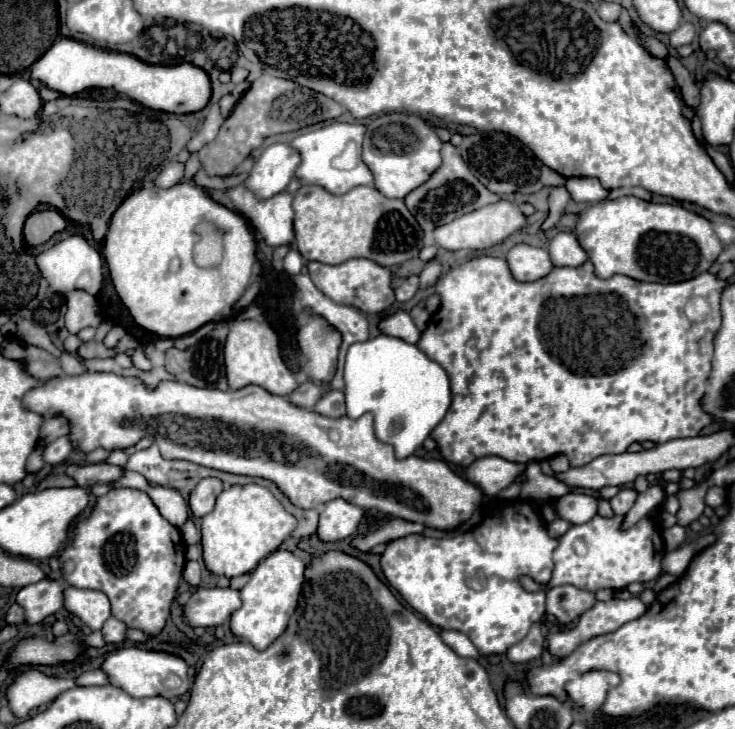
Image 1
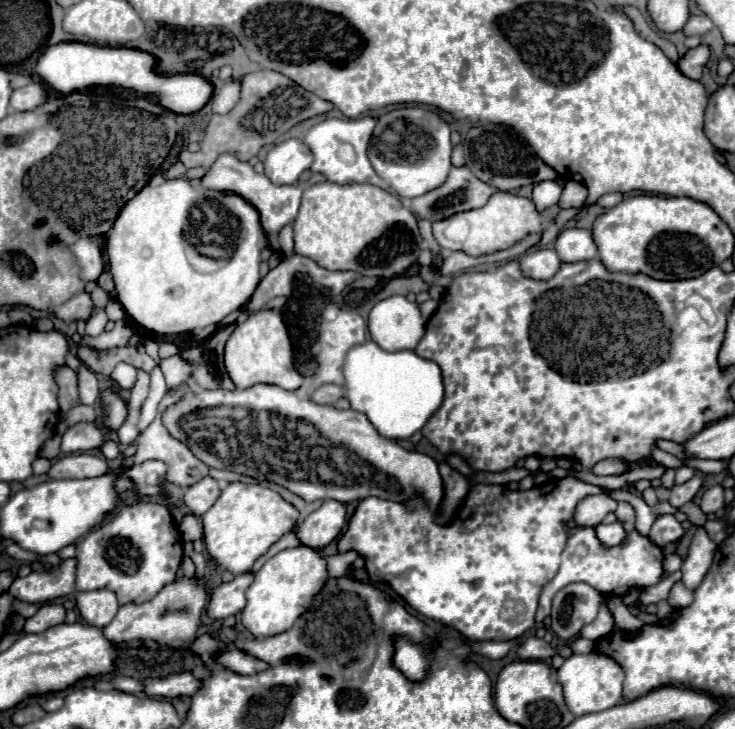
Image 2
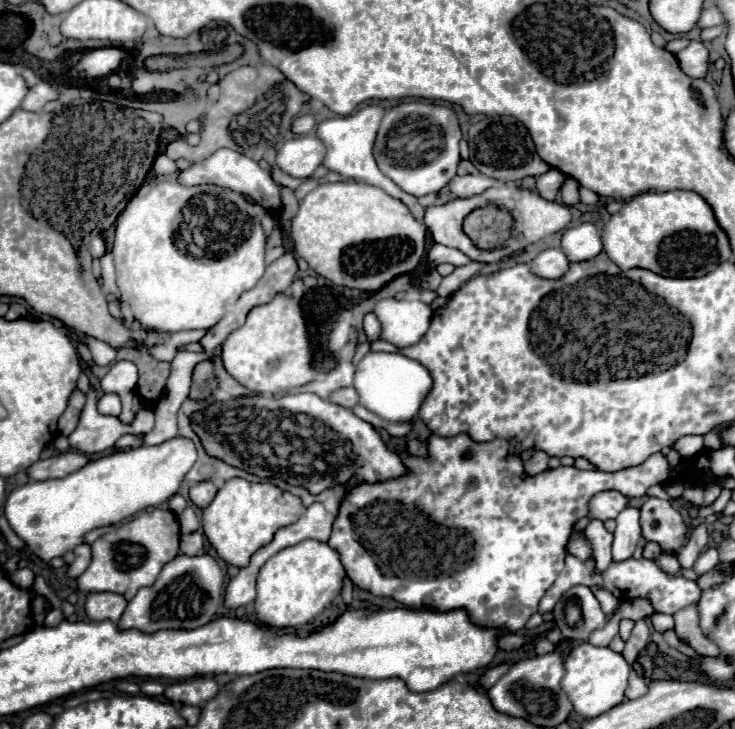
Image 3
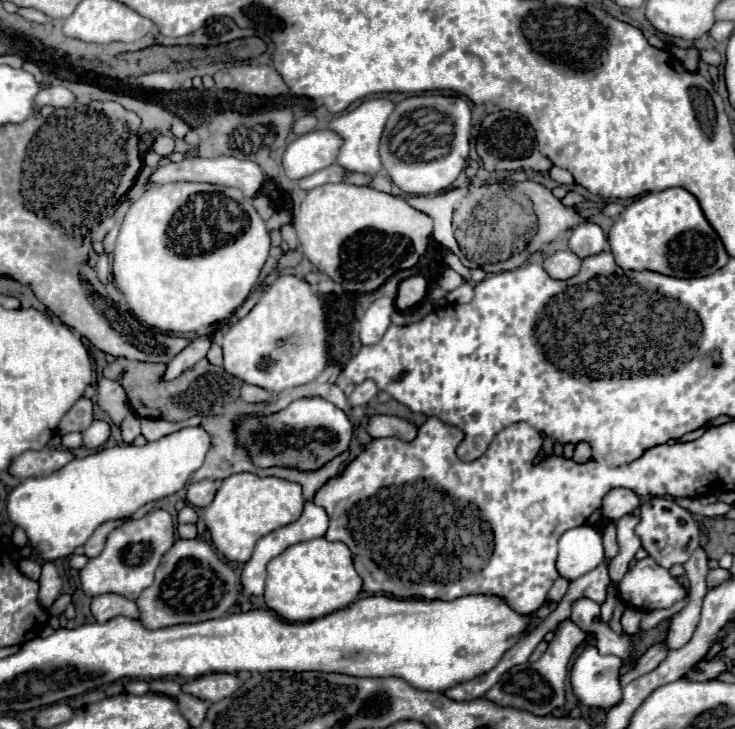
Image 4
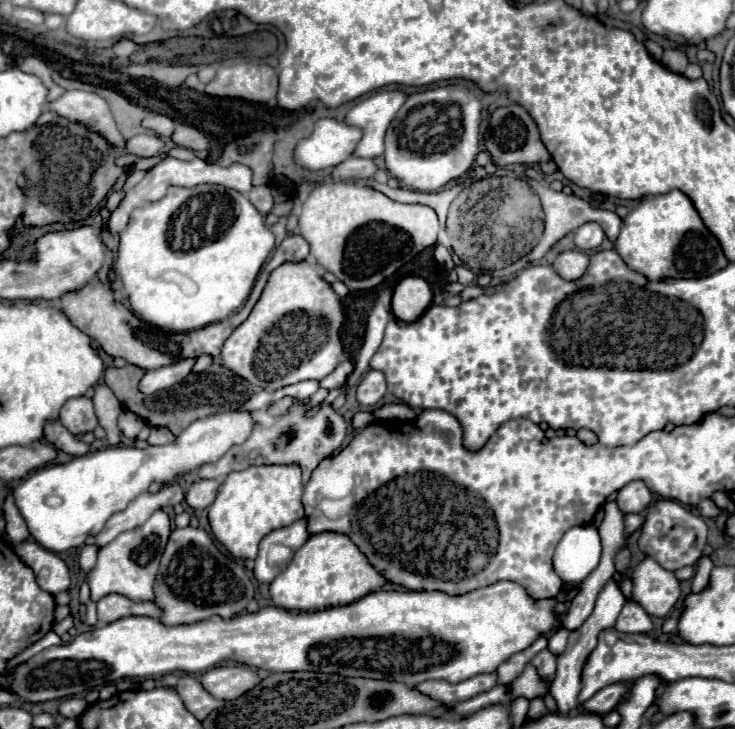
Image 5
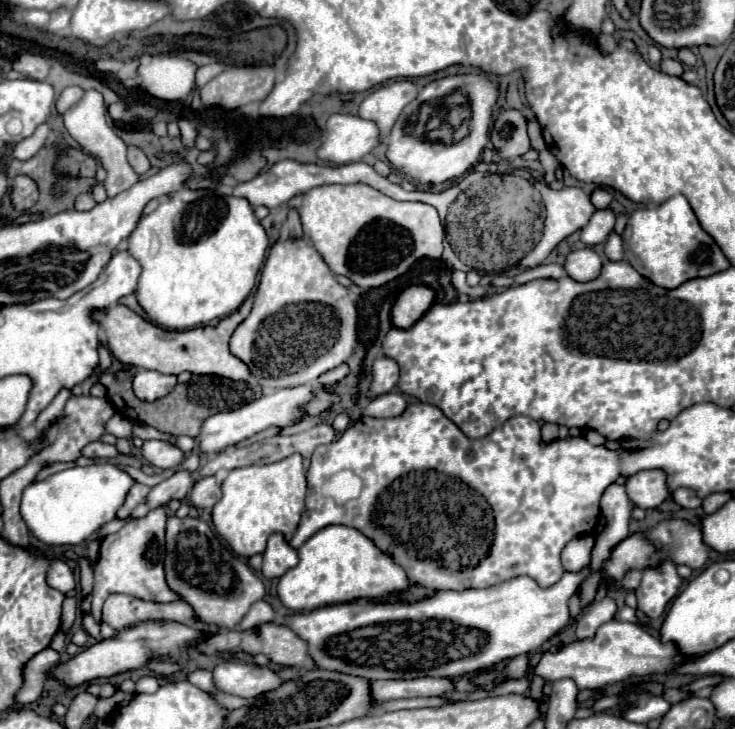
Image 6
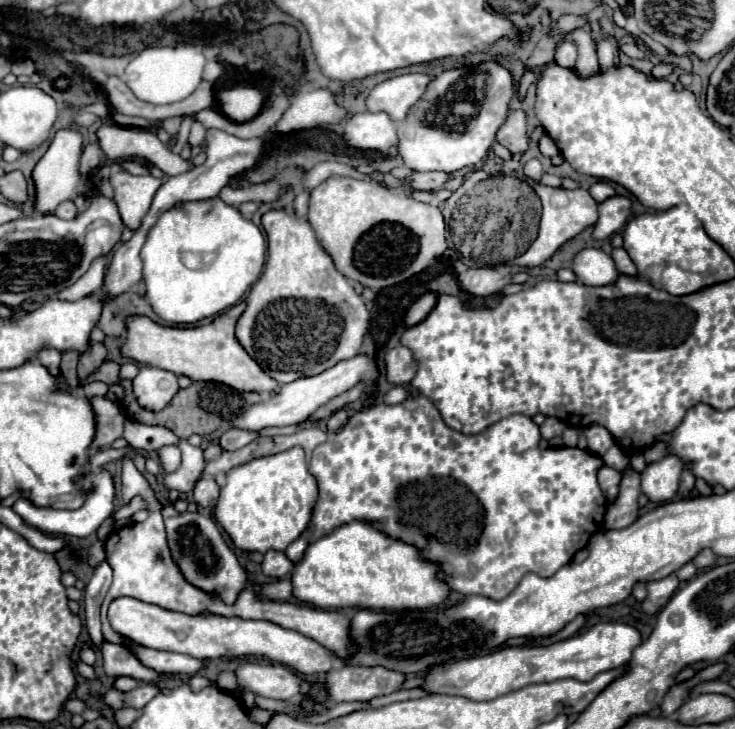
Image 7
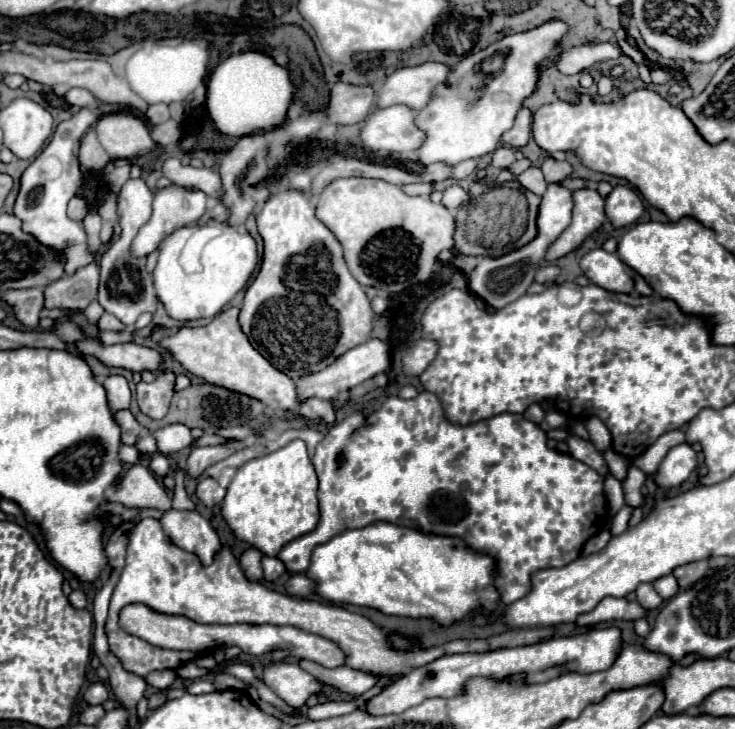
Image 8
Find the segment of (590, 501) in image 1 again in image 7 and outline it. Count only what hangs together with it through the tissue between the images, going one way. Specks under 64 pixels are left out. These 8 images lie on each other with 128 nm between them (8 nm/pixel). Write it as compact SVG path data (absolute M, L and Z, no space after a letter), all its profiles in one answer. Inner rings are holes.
M664 456L658 462L652 462L640 474L640 492L656 504L666 504L676 496L678 480L684 464L676 456Z

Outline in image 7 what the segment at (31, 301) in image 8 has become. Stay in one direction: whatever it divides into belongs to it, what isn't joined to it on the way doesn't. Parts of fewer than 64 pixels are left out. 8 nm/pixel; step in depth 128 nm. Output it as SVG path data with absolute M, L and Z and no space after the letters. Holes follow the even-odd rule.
M100 256L100 258L96 258L96 260L92 262L90 270L88 270L74 286L64 288L58 296L62 296L62 294L74 294L74 300L80 300L80 298L86 296L86 294L92 294L92 292L102 284L102 276L104 276L104 268L106 268L106 264L108 264L108 258L110 258L110 256ZM42 350L38 354L38 362L44 364L44 368L48 368L48 372L52 372L52 376L60 376L60 354L58 354L58 350Z

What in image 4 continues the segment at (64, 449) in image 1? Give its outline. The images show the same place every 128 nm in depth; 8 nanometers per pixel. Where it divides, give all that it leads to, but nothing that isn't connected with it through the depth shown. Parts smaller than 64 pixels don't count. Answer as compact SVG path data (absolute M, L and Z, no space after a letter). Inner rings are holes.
M94 420L84 432L82 432L82 440L84 440L84 446L90 448L90 450L96 450L100 446L104 446L104 442L108 440L110 436L110 426L102 420Z

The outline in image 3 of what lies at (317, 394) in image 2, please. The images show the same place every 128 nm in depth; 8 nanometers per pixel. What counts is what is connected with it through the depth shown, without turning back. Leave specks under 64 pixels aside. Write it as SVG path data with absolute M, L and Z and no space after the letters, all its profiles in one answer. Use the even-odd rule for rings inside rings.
M348 386L348 388L338 388L336 392L332 392L328 396L328 400L334 404L340 404L344 408L354 408L358 404L358 394L352 386Z

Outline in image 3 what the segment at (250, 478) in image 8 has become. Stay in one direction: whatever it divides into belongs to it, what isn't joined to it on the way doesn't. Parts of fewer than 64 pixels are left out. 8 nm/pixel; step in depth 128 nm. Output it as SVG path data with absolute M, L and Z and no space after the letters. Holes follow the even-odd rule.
M232 478L218 490L212 504L204 510L202 526L210 546L218 552L218 556L226 564L244 568L256 550L272 542L276 530L296 522L302 514L304 506L294 494L284 492L272 484Z

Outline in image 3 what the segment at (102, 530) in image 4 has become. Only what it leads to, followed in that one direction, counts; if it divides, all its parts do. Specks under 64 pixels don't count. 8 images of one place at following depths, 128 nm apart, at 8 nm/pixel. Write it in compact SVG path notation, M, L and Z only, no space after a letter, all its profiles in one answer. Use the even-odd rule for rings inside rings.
M80 544L80 546L76 546L74 548L74 562L68 566L68 578L78 578L84 570L86 570L86 566L90 564L90 546L88 544Z

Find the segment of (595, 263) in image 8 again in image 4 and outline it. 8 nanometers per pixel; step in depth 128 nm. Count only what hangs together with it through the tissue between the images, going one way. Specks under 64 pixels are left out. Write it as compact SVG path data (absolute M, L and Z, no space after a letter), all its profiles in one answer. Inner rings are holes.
M564 250L564 252L554 252L550 254L546 260L544 260L544 270L548 272L548 276L556 278L556 280L568 280L572 276L578 274L580 270L580 264L582 260L570 252L570 250Z

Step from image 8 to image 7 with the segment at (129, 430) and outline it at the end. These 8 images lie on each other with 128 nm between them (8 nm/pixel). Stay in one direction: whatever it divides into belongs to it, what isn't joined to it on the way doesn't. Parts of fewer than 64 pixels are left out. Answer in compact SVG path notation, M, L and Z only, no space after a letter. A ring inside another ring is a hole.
M94 396L88 400L92 404L92 410L96 412L96 436L90 444L90 450L98 450L100 446L108 446L122 436L122 426L126 418L120 406L110 398Z

